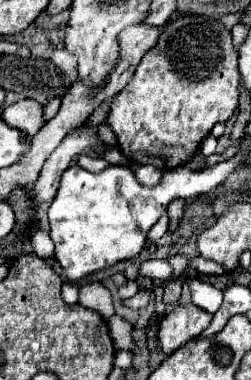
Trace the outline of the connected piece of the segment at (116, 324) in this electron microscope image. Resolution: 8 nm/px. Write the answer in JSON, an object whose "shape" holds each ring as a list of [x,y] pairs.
{"shape":[[[115,314],[107,324],[109,324],[111,336],[113,336],[115,348],[131,348],[131,350],[133,350],[133,354],[137,354],[135,342],[133,342],[133,336],[131,336],[133,326],[131,326],[129,322],[125,322],[123,318],[119,318],[117,314]]]}

